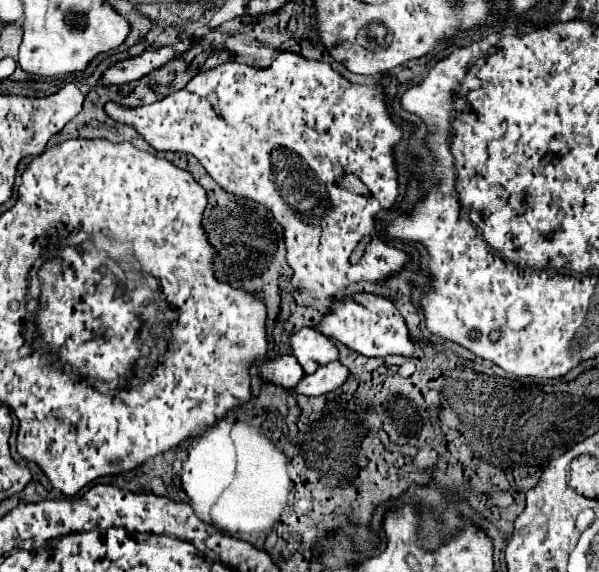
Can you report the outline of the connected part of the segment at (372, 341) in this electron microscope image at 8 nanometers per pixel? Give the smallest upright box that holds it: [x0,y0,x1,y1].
[313,293,415,357]

